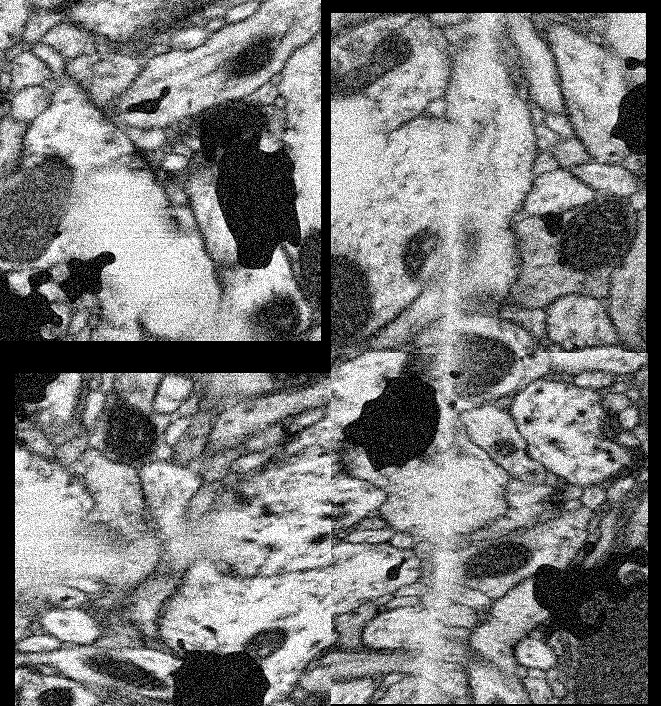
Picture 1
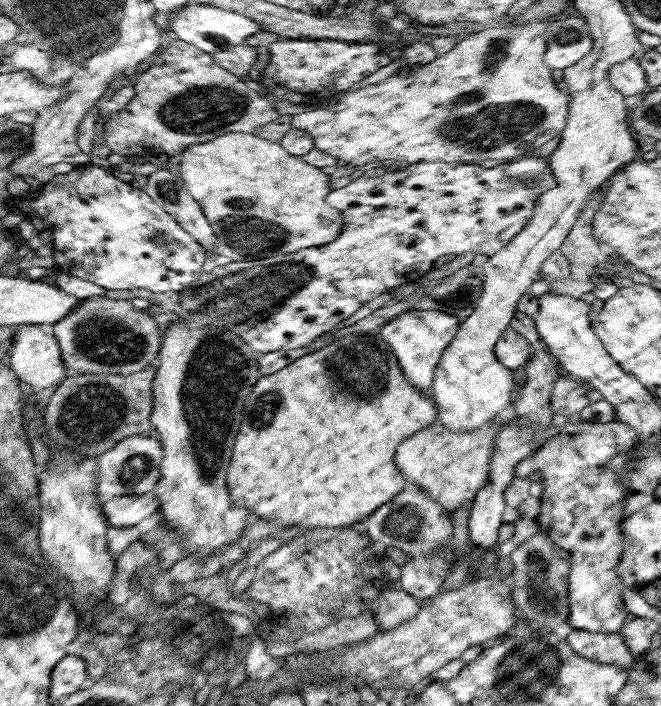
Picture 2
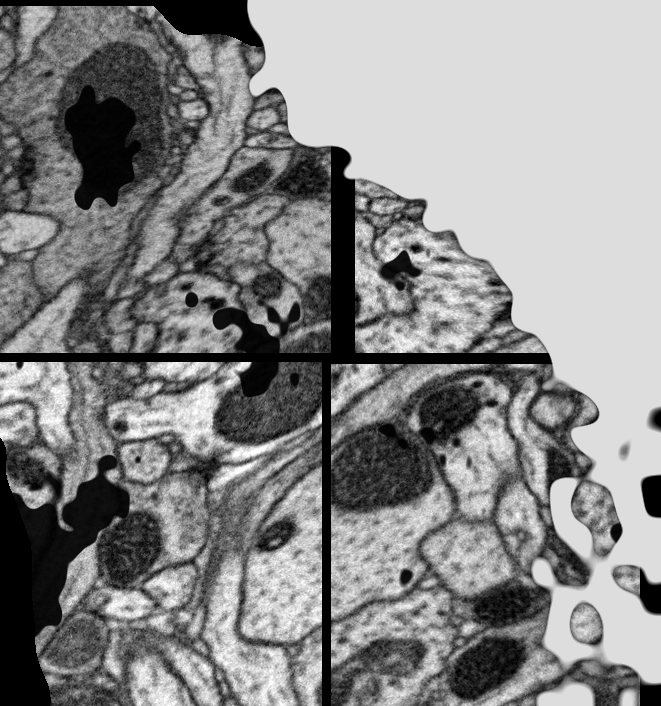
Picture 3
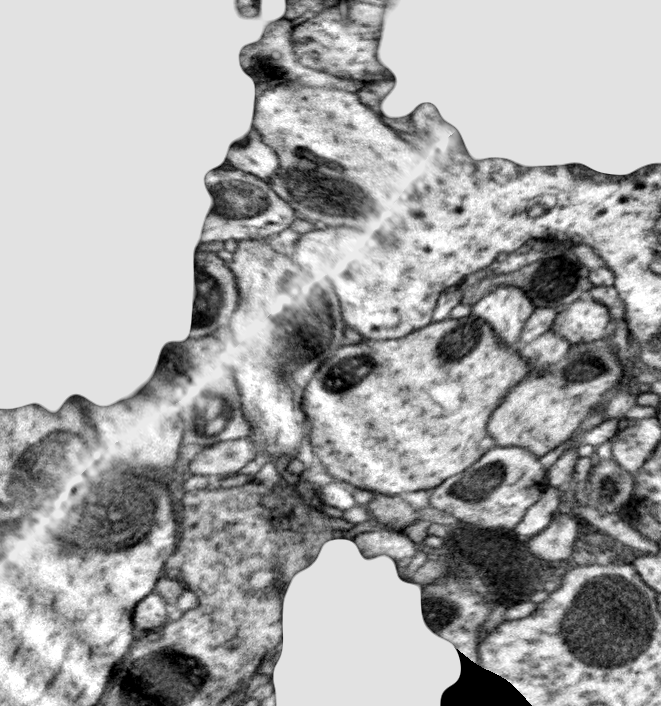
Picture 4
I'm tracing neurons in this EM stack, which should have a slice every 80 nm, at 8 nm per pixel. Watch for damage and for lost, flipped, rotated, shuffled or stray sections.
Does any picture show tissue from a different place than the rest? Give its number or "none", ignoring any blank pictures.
none

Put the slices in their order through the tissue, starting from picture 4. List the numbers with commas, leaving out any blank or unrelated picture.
4, 2, 1, 3

